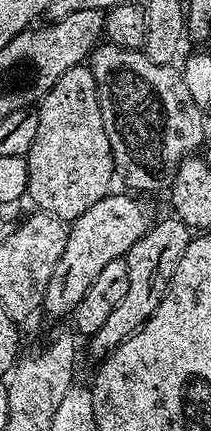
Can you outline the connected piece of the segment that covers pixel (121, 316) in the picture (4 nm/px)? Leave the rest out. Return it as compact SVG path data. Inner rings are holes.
M170 218L152 223L151 229L139 239L127 252L125 257L129 266L129 290L125 290L125 298L105 318L105 326L97 330L97 334L89 337L91 352L96 358L107 356L118 344L125 342L132 334L138 332L157 310L161 298L165 298L167 288L171 284L173 274L177 270L177 262L185 250L185 246L193 235L192 229L185 226L178 218Z

